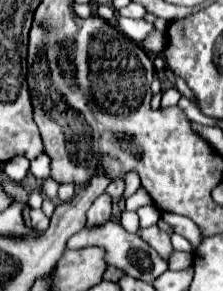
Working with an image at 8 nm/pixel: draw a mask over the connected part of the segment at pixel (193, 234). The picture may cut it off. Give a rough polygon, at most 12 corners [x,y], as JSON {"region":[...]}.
{"region":[[165,214],[177,234],[187,238],[193,248],[205,236],[189,218]]}

